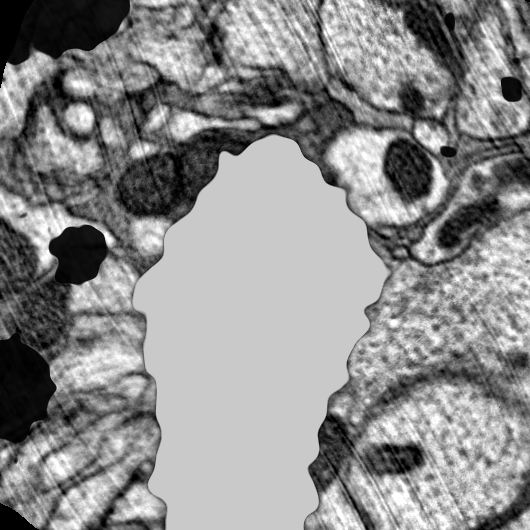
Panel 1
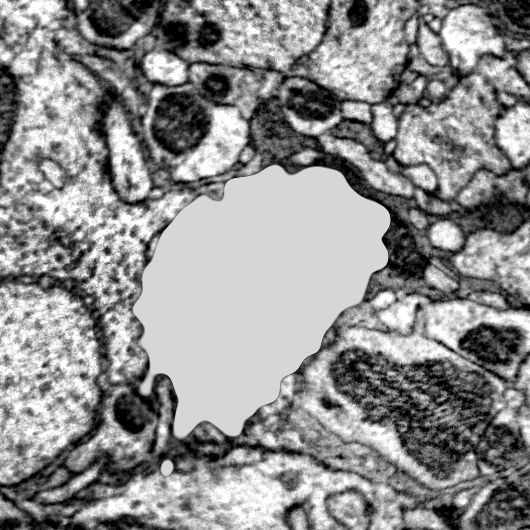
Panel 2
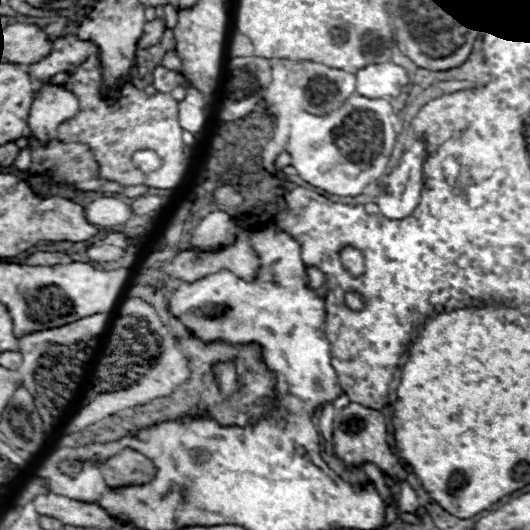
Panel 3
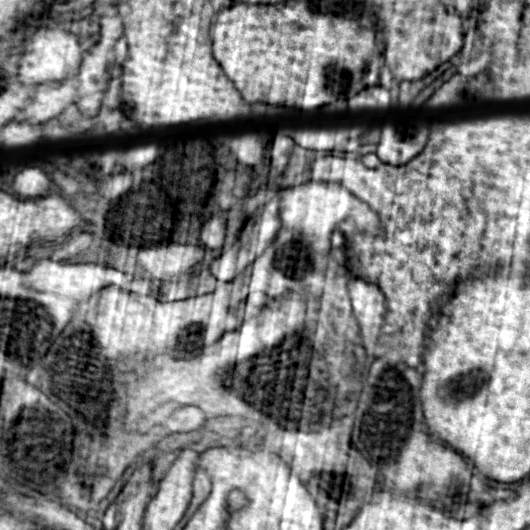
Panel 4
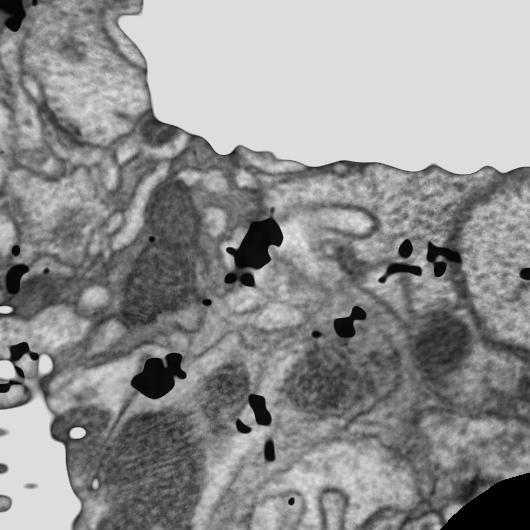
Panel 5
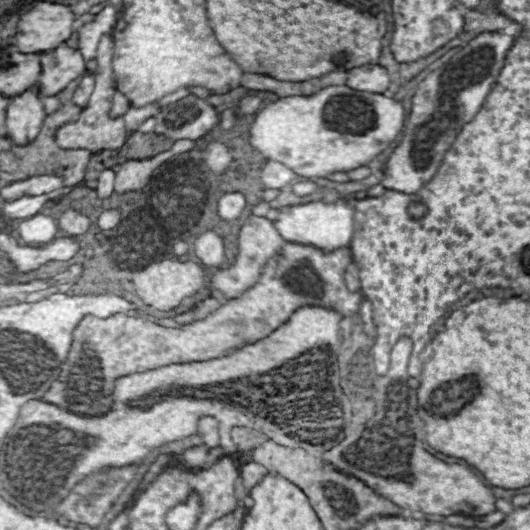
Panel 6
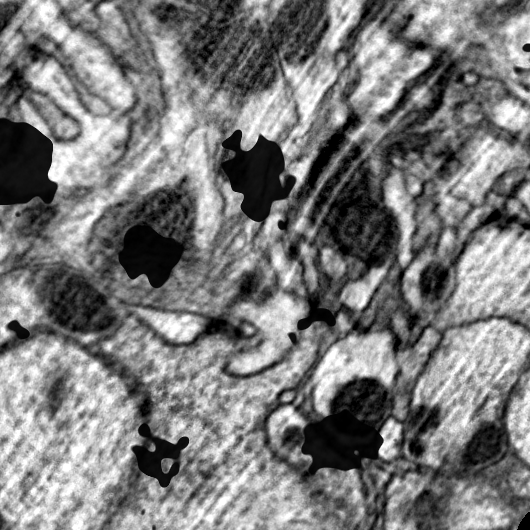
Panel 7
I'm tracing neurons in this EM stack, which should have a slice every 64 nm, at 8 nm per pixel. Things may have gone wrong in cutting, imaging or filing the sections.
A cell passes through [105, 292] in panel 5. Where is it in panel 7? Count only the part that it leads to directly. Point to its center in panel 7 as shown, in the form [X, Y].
[375, 129]

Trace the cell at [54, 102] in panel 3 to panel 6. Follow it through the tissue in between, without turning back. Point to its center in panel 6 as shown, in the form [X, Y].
[27, 115]

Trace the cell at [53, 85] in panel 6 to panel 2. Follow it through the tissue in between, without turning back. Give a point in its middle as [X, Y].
[499, 72]

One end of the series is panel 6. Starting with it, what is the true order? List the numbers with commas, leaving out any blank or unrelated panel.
6, 1, 4, 7, 5, 2, 3

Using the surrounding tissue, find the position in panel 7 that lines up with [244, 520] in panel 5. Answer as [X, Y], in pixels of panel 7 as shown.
[121, 57]

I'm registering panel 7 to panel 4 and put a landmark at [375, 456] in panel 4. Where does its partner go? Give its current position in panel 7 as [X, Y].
[39, 268]

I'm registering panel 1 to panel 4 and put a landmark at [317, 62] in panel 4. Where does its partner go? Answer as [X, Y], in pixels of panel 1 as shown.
[397, 68]

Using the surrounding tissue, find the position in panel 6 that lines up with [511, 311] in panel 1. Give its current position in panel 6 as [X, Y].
[509, 211]

